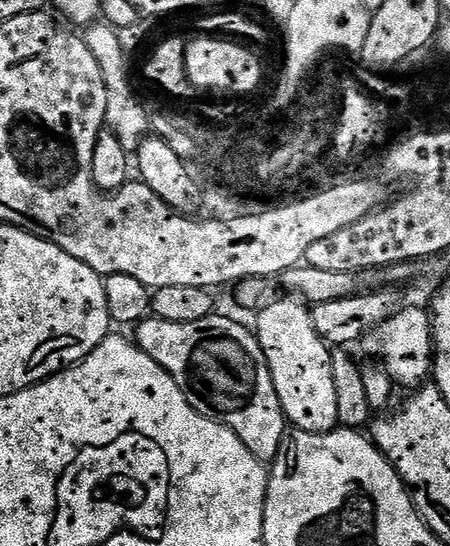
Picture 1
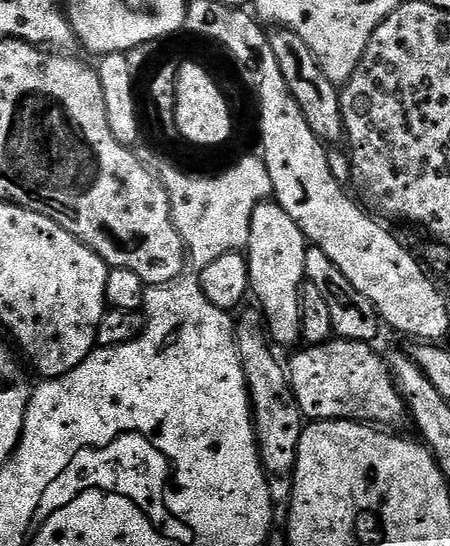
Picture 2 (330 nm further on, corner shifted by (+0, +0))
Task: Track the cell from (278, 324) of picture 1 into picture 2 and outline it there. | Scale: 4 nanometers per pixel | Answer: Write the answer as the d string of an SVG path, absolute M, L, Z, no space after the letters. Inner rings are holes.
M275 199L260 201L260 205L252 215L250 238L246 255L248 258L248 283L251 295L256 296L255 303L264 313L264 322L269 337L277 345L292 344L301 339L300 335L300 287L306 283L304 278L304 263L309 250L298 222L282 210Z

